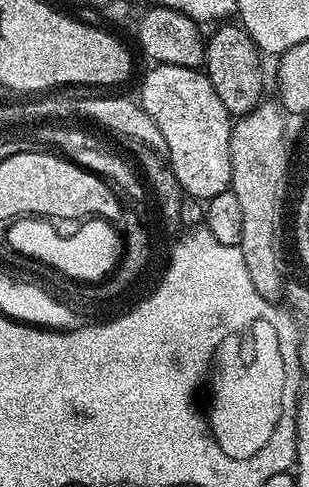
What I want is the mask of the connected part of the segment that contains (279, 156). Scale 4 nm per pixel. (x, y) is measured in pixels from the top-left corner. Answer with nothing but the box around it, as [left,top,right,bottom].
[229,102,288,298]

